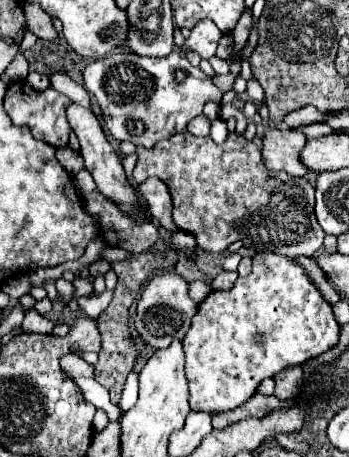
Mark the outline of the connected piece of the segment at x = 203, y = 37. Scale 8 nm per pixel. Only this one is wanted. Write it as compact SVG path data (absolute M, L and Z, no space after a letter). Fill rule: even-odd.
M203 19L191 29L191 35L187 37L185 47L191 51L197 51L203 59L211 59L215 55L215 49L221 37L223 33L219 31L219 27L215 27L211 19Z

